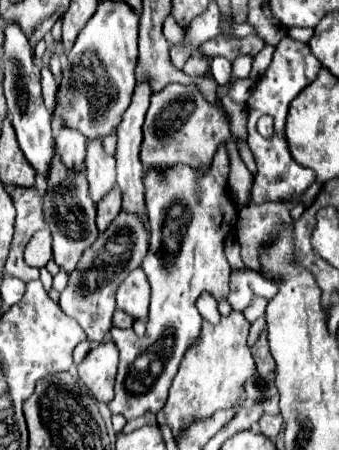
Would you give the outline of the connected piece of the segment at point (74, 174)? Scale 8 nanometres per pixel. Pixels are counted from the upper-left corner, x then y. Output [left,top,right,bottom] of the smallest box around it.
[43,146,97,272]

